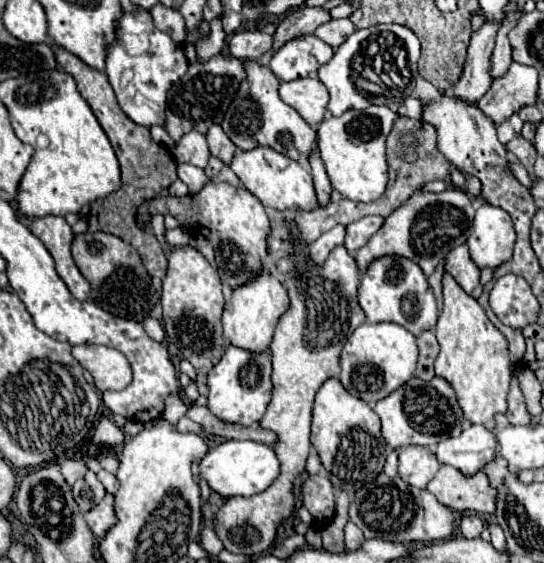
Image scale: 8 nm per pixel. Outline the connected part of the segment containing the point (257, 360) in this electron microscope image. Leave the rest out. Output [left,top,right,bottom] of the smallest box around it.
[207,347,271,427]

